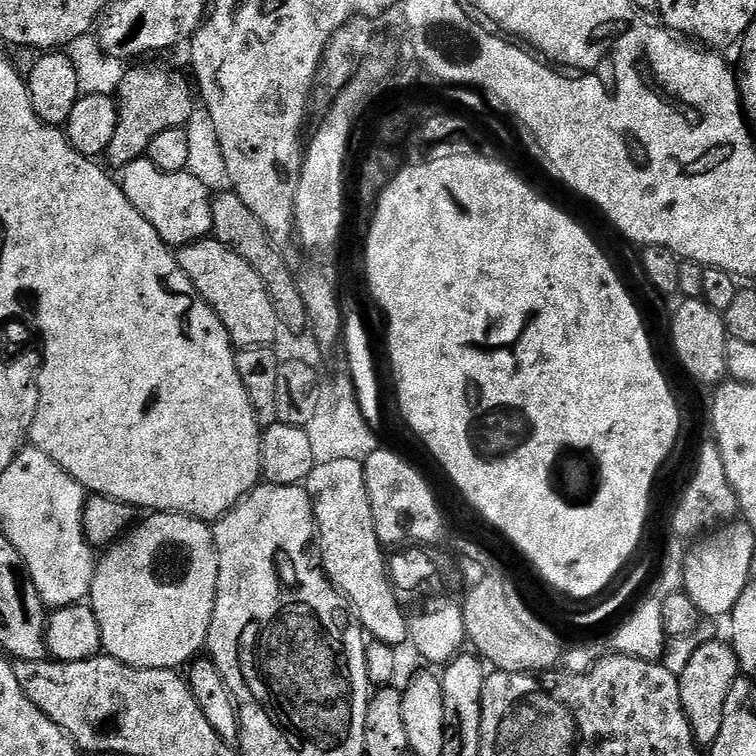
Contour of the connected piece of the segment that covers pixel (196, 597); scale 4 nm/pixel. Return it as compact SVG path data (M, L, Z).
M157 512L147 518L99 557L90 607L103 632L102 648L107 655L132 668L176 670L181 667L179 664L187 665L197 655L195 652L208 643L220 582L220 555L216 552L213 529L205 521L180 512Z

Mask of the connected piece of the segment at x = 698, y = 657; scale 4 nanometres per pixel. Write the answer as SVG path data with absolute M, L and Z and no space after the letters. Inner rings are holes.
M708 640L705 644L700 644L692 652L692 657L684 664L684 669L679 669L680 693L682 694L682 706L686 718L692 727L692 733L696 743L701 746L710 746L722 734L722 710L726 710L726 697L730 695L730 686L741 675L740 663L736 657L731 643L720 640Z

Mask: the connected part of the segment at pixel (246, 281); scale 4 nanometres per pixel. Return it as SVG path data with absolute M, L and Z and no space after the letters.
M205 238L183 245L179 249L178 259L180 269L187 274L196 291L212 306L232 335L233 345L251 349L276 344L276 332L281 331L280 319L274 310L274 302L267 286L254 270L254 266L246 262L246 258L230 250L218 239Z

